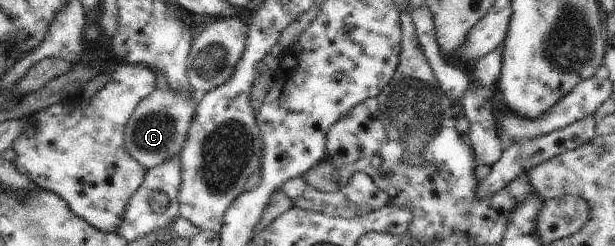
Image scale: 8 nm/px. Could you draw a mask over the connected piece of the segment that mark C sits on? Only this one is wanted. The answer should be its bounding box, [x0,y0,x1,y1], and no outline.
[125,86,200,170]

